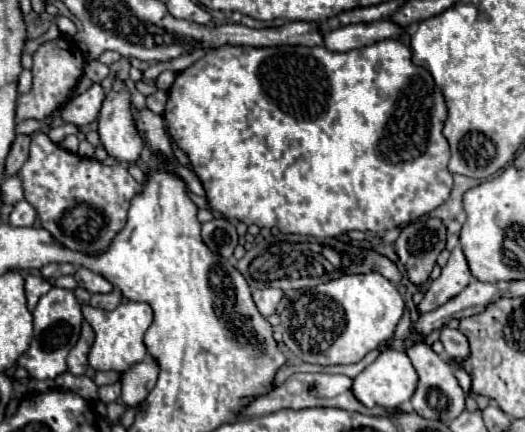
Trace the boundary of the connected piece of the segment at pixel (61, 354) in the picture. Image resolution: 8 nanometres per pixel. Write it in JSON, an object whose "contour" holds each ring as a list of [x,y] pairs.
{"contour":[[[52,287],[34,309],[34,339],[26,351],[28,357],[20,357],[18,365],[24,367],[34,379],[54,379],[62,375],[66,371],[66,357],[80,337],[80,327],[82,311],[78,299],[74,297],[74,291]]]}

